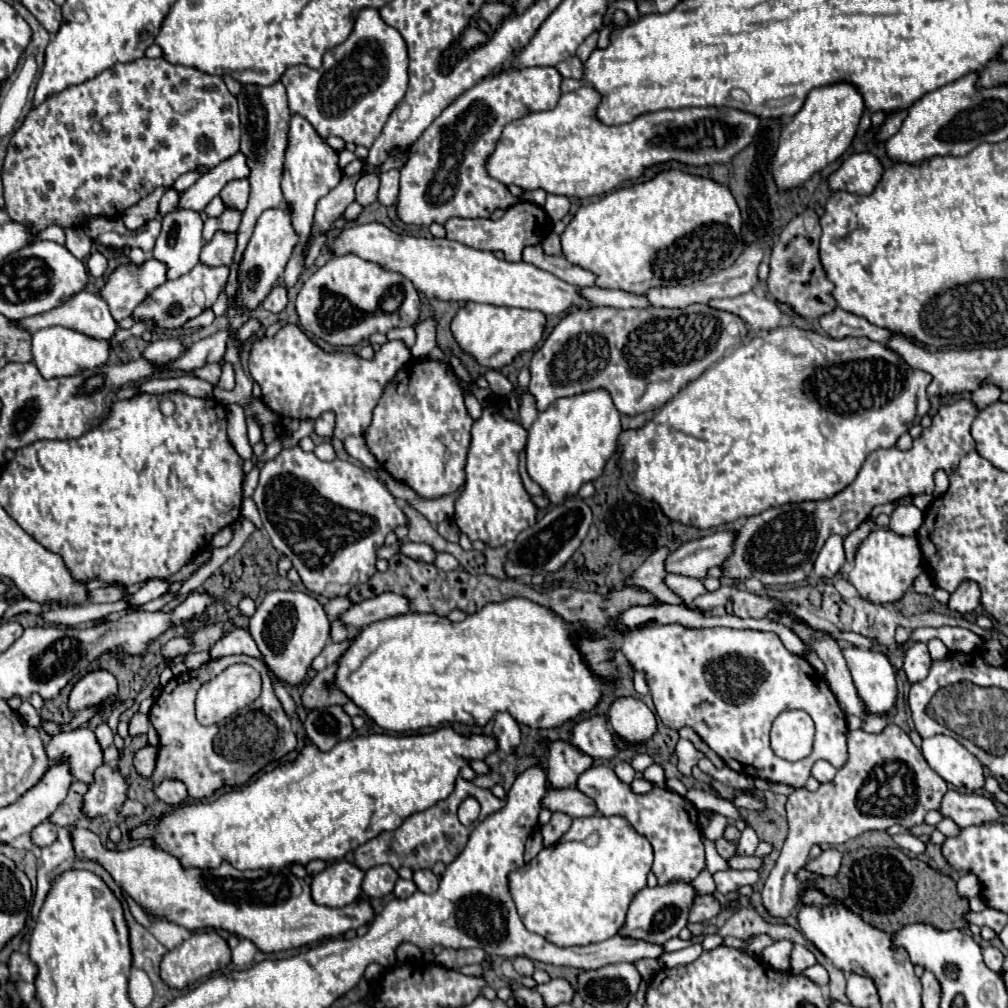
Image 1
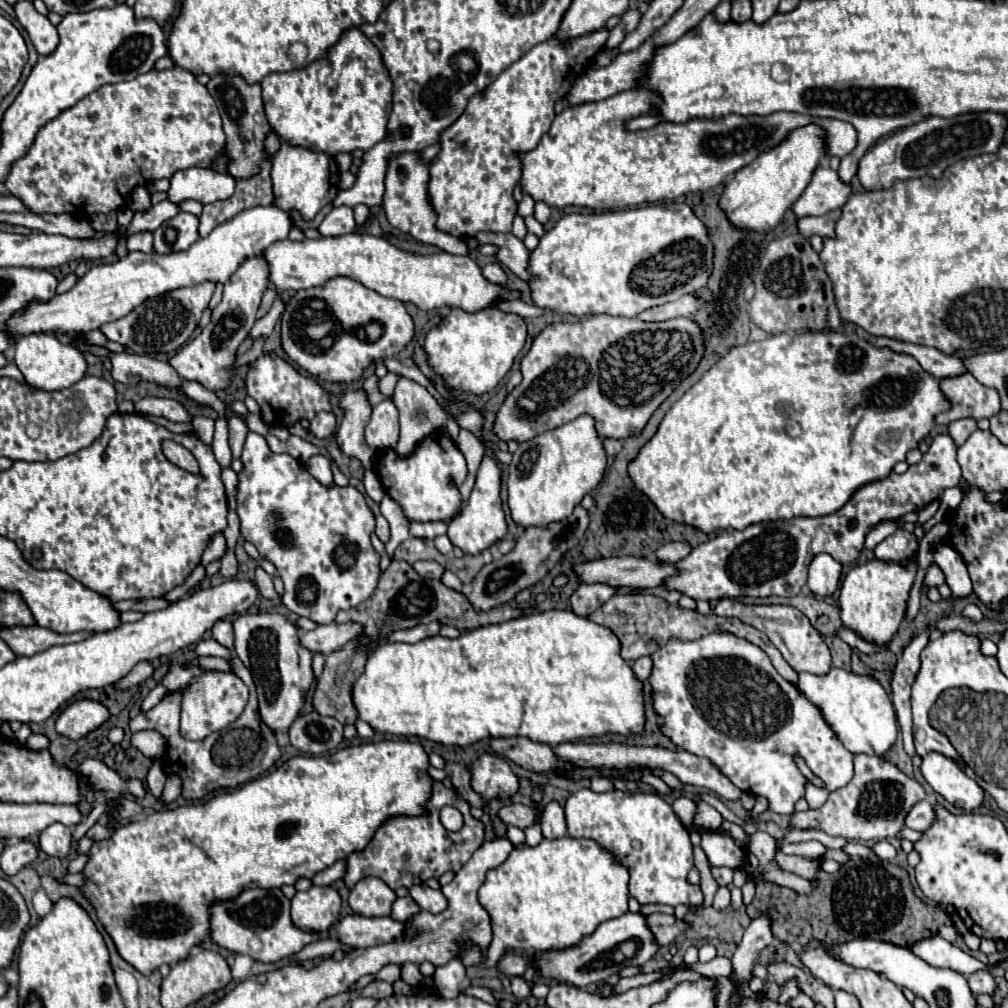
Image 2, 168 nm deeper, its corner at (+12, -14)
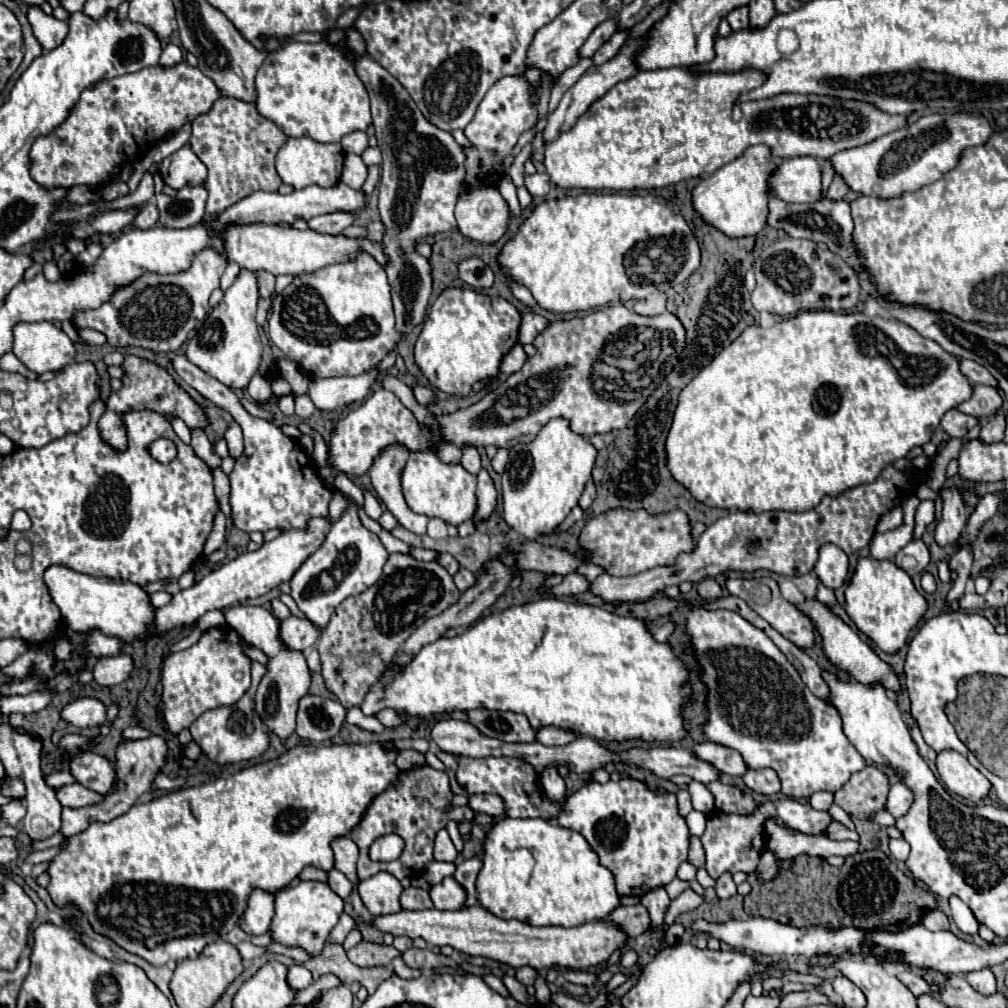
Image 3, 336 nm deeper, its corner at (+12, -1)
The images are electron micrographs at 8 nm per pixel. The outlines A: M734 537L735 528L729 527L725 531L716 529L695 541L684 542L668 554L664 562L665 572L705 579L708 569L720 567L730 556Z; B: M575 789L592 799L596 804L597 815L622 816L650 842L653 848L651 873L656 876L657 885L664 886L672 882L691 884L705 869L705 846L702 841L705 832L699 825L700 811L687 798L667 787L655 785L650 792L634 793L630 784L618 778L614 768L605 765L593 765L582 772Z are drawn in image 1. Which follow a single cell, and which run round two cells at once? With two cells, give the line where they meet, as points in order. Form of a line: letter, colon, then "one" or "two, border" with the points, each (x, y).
A: one
B: one

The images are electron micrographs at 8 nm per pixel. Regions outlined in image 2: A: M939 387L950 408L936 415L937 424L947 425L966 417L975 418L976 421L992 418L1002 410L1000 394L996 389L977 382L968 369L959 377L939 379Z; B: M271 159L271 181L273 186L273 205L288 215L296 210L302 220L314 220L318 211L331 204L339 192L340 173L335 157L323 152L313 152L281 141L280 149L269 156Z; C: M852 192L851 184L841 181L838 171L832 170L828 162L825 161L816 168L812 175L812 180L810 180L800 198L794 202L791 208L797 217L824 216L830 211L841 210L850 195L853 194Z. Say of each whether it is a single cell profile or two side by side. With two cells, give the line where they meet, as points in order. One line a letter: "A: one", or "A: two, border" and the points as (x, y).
A: one
B: one
C: one

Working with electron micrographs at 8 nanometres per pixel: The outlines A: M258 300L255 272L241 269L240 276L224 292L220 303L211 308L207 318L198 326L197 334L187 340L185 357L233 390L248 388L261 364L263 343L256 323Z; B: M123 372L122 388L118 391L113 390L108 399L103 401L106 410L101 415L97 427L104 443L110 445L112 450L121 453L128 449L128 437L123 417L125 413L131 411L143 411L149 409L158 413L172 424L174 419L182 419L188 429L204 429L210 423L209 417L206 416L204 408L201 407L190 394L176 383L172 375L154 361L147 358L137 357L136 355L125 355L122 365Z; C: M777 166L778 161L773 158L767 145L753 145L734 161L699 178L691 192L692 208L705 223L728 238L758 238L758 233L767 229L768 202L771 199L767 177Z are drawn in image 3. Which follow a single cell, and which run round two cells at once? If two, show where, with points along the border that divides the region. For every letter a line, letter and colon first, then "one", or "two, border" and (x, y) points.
A: one
B: one
C: one

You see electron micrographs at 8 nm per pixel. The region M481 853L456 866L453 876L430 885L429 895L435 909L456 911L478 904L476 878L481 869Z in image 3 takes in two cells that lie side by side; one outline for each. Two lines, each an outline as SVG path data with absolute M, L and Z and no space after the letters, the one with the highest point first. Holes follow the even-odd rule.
M481 853L475 854L471 859L463 861L456 866L456 872L453 874L454 879L464 887L466 892L466 906L472 907L478 904L476 892L476 878L481 869Z
M453 876L445 877L441 883L430 886L429 895L435 909L456 911L466 908L465 889Z

